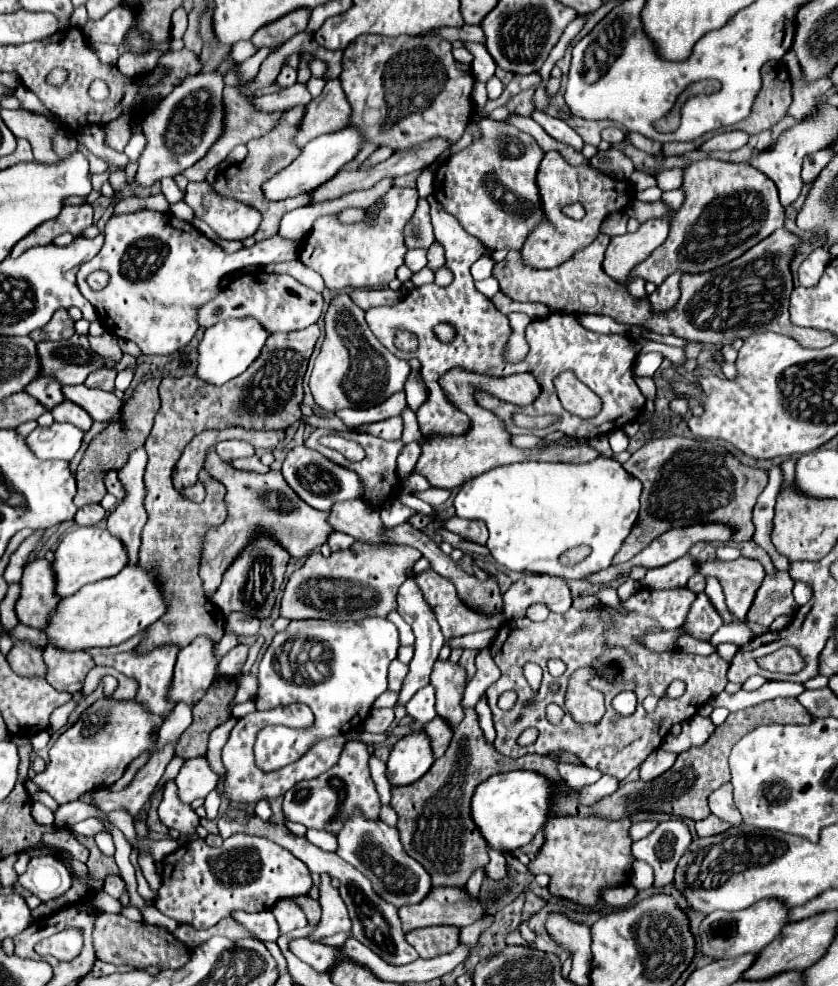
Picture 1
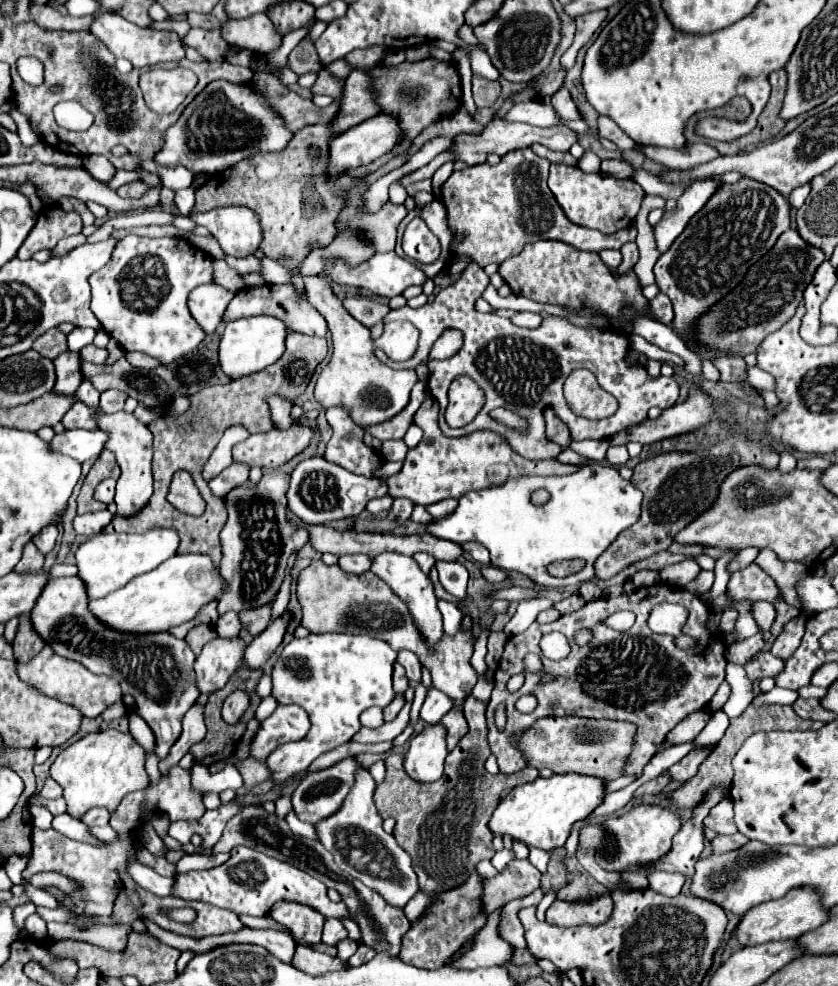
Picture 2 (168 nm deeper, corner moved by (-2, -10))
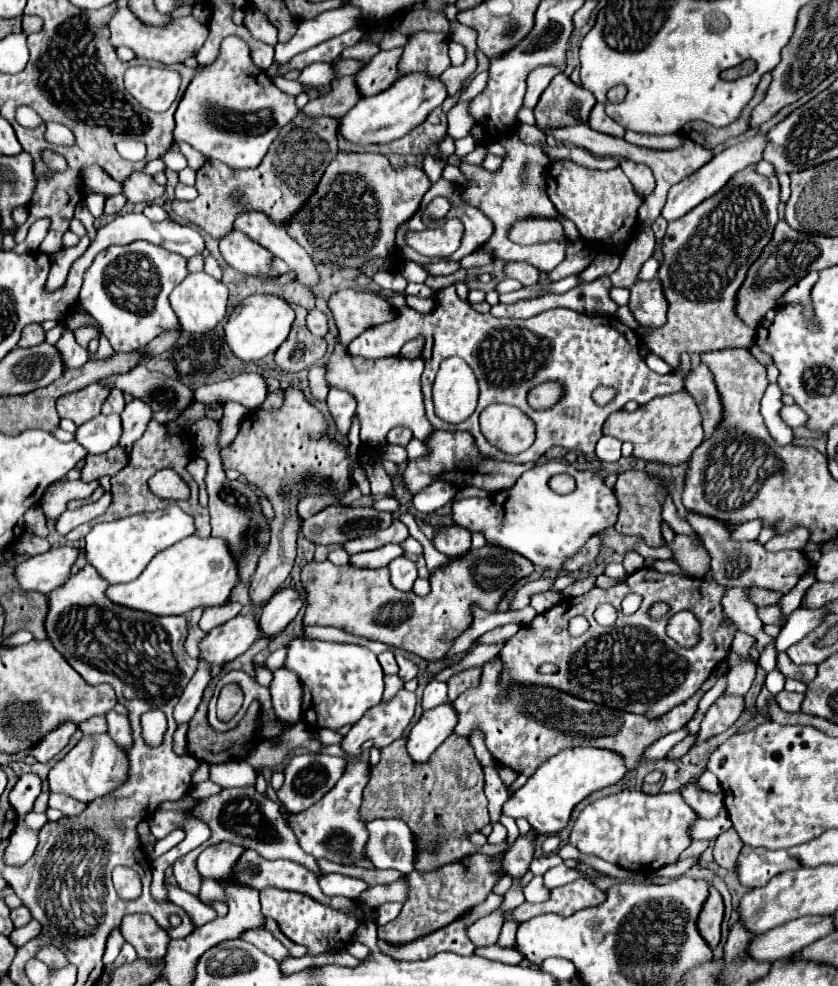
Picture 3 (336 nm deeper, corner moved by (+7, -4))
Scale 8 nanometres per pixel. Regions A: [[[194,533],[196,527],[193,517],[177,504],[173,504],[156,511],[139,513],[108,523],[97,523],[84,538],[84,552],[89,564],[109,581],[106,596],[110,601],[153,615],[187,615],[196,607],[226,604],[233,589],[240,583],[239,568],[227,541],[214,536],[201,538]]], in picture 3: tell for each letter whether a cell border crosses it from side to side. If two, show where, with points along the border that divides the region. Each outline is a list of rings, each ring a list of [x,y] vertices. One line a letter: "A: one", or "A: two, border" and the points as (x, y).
A: two, border (193, 534), (181, 538), (161, 550), (132, 580), (110, 584)

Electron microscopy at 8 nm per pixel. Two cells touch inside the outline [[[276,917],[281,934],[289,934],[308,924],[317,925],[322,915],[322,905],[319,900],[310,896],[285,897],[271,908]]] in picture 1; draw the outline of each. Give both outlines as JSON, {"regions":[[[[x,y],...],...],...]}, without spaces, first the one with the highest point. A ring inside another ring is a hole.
{"regions":[[[[299,896],[295,898],[296,904],[300,906],[304,914],[308,918],[309,924],[317,925],[320,922],[322,915],[322,905],[319,904],[319,900],[311,899],[310,896]]],[[[285,897],[279,900],[271,910],[276,917],[281,934],[292,933],[309,924],[306,914],[296,904],[295,897]]]]}

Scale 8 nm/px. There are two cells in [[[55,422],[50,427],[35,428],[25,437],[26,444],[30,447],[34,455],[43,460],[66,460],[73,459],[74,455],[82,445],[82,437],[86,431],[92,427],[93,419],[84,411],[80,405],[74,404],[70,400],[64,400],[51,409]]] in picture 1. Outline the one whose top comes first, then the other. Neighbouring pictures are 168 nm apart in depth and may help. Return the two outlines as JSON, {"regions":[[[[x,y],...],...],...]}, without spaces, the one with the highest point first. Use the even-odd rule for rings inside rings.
{"regions":[[[[64,400],[51,409],[53,419],[57,423],[73,423],[79,429],[86,432],[92,427],[93,419],[80,405],[70,400]]],[[[54,422],[50,427],[38,426],[25,440],[39,459],[70,462],[80,449],[84,435],[84,431],[73,423]]]]}

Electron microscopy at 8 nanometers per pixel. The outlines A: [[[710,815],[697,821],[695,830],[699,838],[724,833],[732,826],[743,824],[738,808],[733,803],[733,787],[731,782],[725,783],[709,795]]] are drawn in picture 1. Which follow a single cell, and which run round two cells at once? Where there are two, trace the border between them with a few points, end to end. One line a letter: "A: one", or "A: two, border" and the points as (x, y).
A: two, border (710, 814), (714, 814), (732, 825)

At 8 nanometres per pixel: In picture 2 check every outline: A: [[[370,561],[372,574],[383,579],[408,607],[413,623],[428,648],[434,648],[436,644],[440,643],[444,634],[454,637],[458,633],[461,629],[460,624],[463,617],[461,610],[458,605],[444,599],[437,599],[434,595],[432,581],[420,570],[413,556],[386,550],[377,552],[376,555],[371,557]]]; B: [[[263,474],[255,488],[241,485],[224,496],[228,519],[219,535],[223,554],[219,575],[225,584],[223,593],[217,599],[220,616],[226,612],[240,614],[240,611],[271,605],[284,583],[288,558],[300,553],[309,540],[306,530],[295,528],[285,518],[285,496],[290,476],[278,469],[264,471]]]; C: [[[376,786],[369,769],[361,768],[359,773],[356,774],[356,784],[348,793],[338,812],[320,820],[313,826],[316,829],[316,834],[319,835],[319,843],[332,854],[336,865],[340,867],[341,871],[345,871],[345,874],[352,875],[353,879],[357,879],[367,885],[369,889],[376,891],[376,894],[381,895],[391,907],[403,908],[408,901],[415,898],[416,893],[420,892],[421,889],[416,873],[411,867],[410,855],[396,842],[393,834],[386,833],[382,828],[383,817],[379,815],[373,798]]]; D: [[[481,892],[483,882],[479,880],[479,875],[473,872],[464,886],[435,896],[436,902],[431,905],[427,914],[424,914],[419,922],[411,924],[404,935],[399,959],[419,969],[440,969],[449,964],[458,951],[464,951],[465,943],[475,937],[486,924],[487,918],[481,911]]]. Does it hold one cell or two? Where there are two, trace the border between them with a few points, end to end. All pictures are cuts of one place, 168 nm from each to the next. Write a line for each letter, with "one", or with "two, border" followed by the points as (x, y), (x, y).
A: two, border (438, 599), (435, 604), (441, 614), (441, 628), (445, 633)
B: one
C: one
D: one

